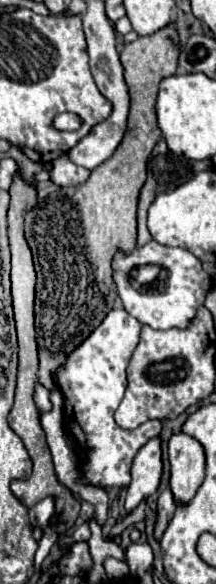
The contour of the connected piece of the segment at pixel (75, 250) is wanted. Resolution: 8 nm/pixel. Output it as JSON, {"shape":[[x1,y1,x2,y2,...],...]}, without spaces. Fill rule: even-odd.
{"shape":[[169,25,149,37,137,37,133,43,125,45,121,63,129,85,131,111,123,143,111,159,91,171,91,177,85,183,51,193,25,215,25,239,37,269,37,383,49,391,57,389,57,369,65,365,65,357,81,345,81,341,85,341,113,309,117,299,117,287,111,277,113,255,119,249,133,251,137,247,137,197,145,183,147,159,161,137,155,115,157,87,161,79,175,75,177,69,179,47,173,41,177,39,175,35,175,27],[121,165,129,165,129,169,119,169]]}

